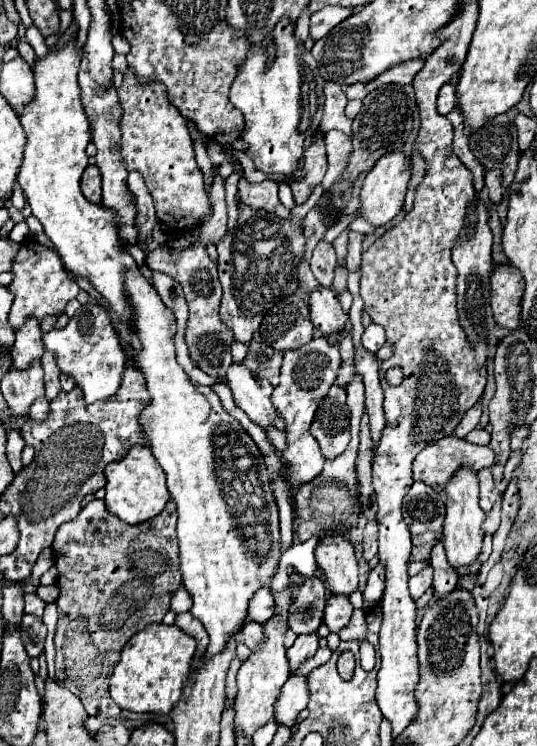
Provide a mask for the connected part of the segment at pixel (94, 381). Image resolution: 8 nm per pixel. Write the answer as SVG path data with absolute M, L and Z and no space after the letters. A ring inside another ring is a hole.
M97 303L83 305L69 319L69 325L65 329L53 329L49 333L43 333L43 343L45 349L55 353L59 369L71 375L75 379L75 385L83 389L87 403L109 399L119 389L125 371L125 351L105 307Z

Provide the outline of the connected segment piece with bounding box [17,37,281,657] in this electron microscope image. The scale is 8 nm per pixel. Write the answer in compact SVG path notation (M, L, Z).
M75 37L63 45L63 47L57 47L57 49L51 49L43 59L37 59L35 65L33 65L33 77L35 77L35 99L23 107L21 115L19 115L19 121L27 133L27 147L25 147L25 159L23 159L23 165L19 169L19 175L17 175L17 183L21 185L25 197L27 197L27 203L29 207L33 209L33 215L41 221L43 225L43 231L45 235L55 243L57 251L59 251L59 257L65 265L65 269L73 275L81 275L85 279L89 279L93 283L93 287L109 301L111 305L111 311L115 315L119 315L123 319L123 323L137 333L137 337L141 339L143 343L143 351L137 351L135 353L135 367L139 367L139 371L143 371L145 379L147 379L147 391L151 393L151 405L145 407L143 415L141 415L141 423L143 423L143 431L147 433L149 437L149 443L151 443L151 451L155 455L155 459L159 461L159 465L163 467L165 475L167 475L167 489L171 493L171 499L177 503L177 513L179 513L179 521L177 521L177 535L179 535L179 549L181 549L181 573L183 573L183 585L187 587L187 591L191 593L193 597L193 607L191 607L191 613L205 625L207 633L209 633L209 645L207 645L207 651L205 655L207 657L213 657L217 653L223 651L227 639L235 633L239 633L239 629L243 627L245 619L247 619L247 607L249 607L249 601L251 601L251 595L255 595L255 591L263 585L267 585L271 581L271 577L275 575L277 571L277 563L279 563L279 557L281 557L281 549L279 549L279 515L277 515L277 505L275 505L275 497L273 497L273 489L271 489L271 481L269 481L269 471L265 467L265 461L263 461L263 455L259 451L259 447L255 445L255 441L247 435L247 431L223 409L219 397L213 393L211 387L203 387L199 383L193 383L187 373L183 371L183 367L177 363L177 357L175 357L175 343L173 343L173 337L175 337L175 317L173 313L165 307L165 303L159 299L157 291L141 277L139 269L137 269L137 263L133 261L133 257L121 247L119 243L119 235L117 235L117 227L113 225L115 221L115 215L111 209L105 209L101 205L95 205L95 203L89 203L81 189L79 189L79 181L81 181L81 173L85 171L85 167L89 165L89 157L85 153L87 145L91 143L91 123L89 123L89 117L85 113L85 107L81 103L81 89L77 85L77 71L79 71L79 63L81 63L81 53L83 53L83 47L79 47L75 43Z

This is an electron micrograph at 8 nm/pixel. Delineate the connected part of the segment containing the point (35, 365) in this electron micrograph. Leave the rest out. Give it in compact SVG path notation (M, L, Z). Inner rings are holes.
M33 361L27 369L11 367L1 381L3 397L15 415L29 411L37 397L43 397L43 367L41 361Z

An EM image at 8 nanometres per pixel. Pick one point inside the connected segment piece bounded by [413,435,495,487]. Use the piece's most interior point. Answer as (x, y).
(434, 465)

